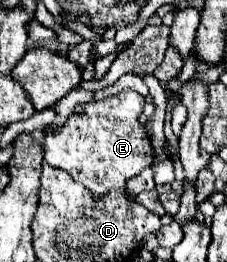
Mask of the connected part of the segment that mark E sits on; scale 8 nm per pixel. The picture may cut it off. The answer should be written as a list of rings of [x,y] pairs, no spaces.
[[[124,90],[124,98],[116,94],[100,102],[84,104],[84,114],[72,114],[60,130],[46,134],[44,162],[66,170],[74,182],[84,184],[94,194],[124,190],[130,178],[154,162],[154,150],[144,126],[138,122],[142,108],[144,98],[134,90]]]

